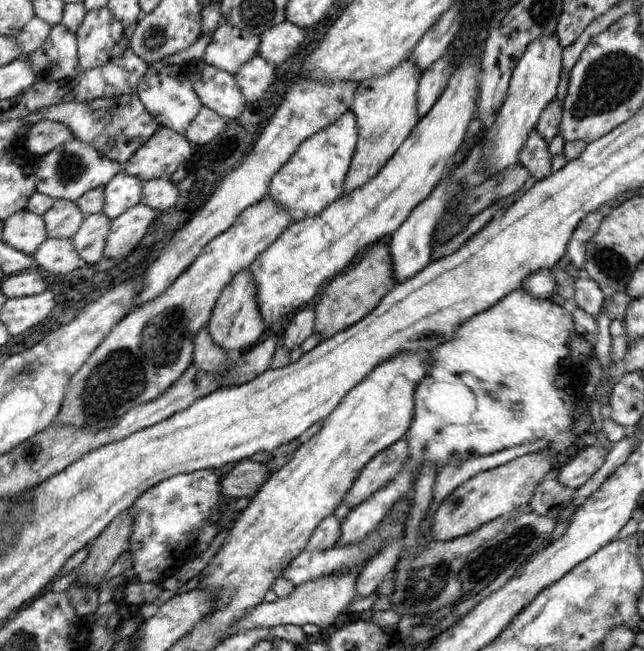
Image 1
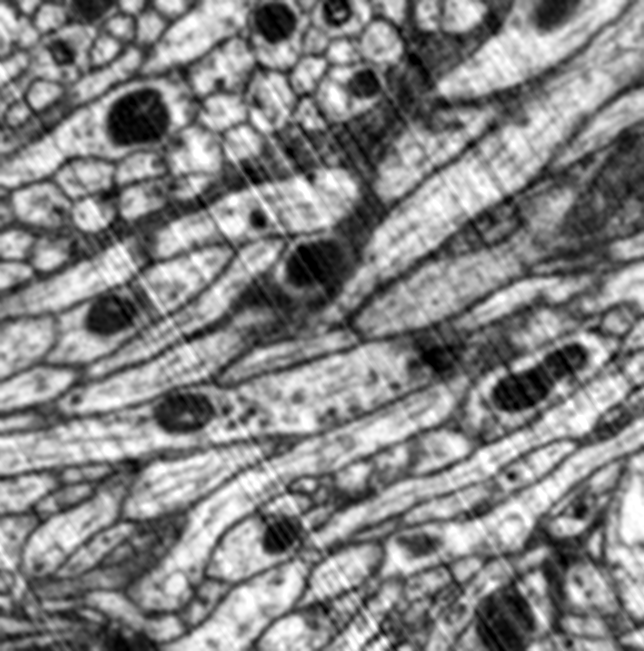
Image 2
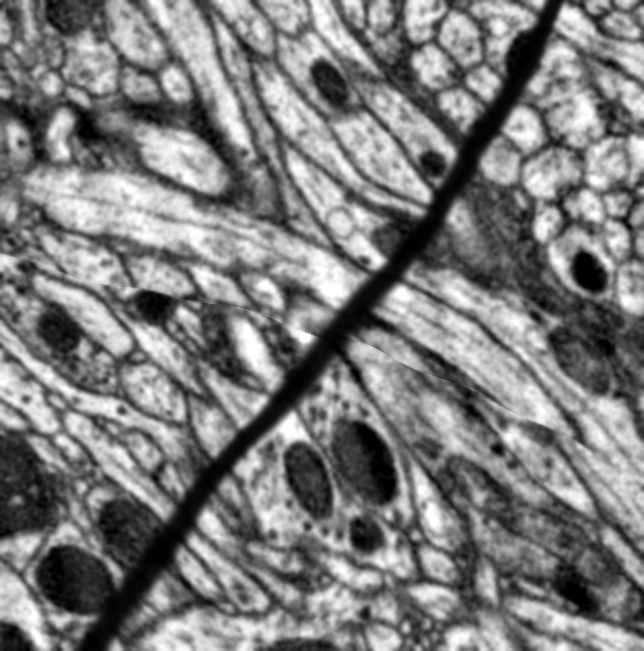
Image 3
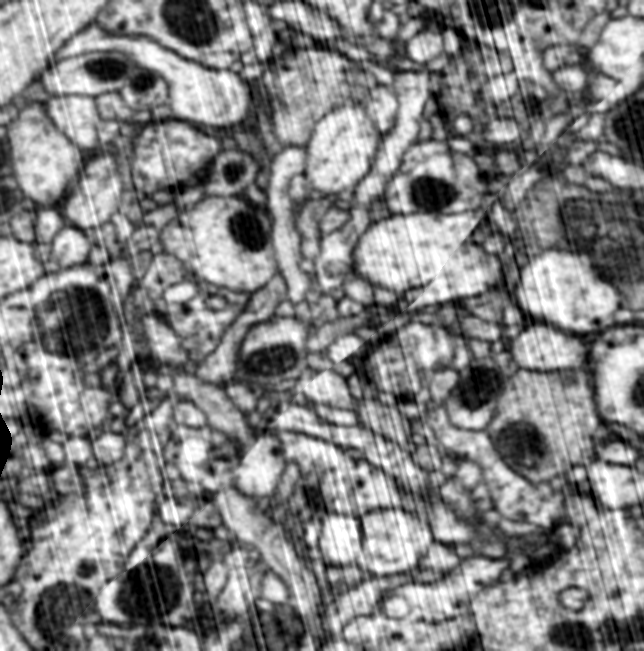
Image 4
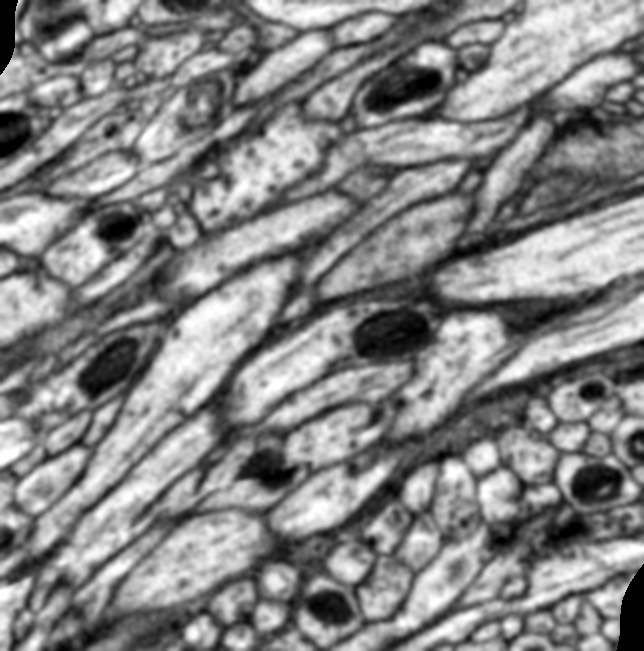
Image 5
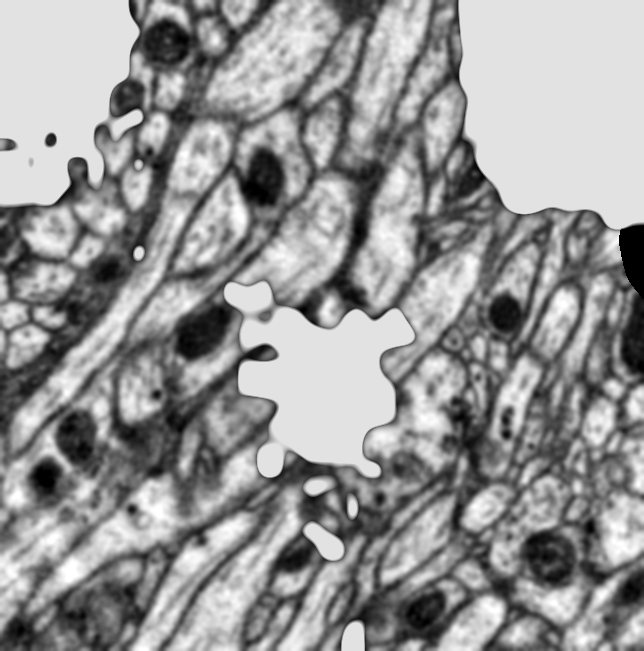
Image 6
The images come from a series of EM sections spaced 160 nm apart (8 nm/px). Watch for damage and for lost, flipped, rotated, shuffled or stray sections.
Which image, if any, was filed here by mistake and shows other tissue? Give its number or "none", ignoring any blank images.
4

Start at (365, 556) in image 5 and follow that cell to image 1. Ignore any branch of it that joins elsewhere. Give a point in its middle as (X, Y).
(311, 2)

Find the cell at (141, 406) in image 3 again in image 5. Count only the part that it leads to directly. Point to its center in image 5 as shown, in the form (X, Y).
(92, 178)

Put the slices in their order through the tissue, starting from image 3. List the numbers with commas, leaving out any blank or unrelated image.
3, 2, 5, 6, 1

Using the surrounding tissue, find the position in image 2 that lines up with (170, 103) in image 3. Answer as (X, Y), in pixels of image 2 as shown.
(63, 484)

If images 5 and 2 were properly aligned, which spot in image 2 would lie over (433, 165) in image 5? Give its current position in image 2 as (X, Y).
(491, 318)

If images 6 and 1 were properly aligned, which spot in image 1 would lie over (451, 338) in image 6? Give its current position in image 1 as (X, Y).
(535, 285)

